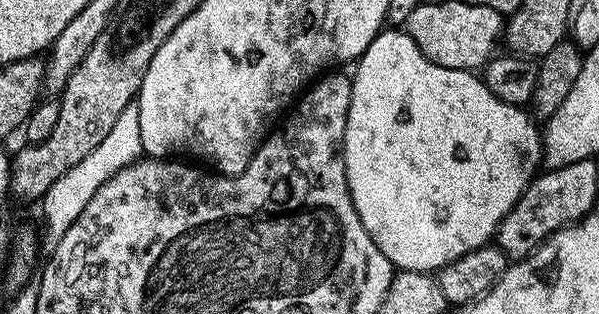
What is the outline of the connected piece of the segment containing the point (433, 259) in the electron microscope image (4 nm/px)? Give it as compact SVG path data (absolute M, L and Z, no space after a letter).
M401 28L382 29L357 59L355 69L357 69L357 74L352 75L351 108L347 112L345 142L341 146L341 153L345 155L347 184L351 192L351 200L355 204L355 212L359 212L359 220L363 220L363 228L367 228L379 252L383 252L383 256L387 256L387 260L398 271L436 272L451 265L455 260L459 260L461 256L467 256L467 252L490 245L499 224L505 219L507 212L515 208L519 196L523 196L523 192L533 181L542 165L543 130L540 125L536 126L533 123L534 115L528 109L509 106L503 100L499 100L499 96L495 96L491 88L487 88L484 81L474 71L443 68L435 64L427 56L423 56L419 44L415 44L415 40L411 40L409 33Z

